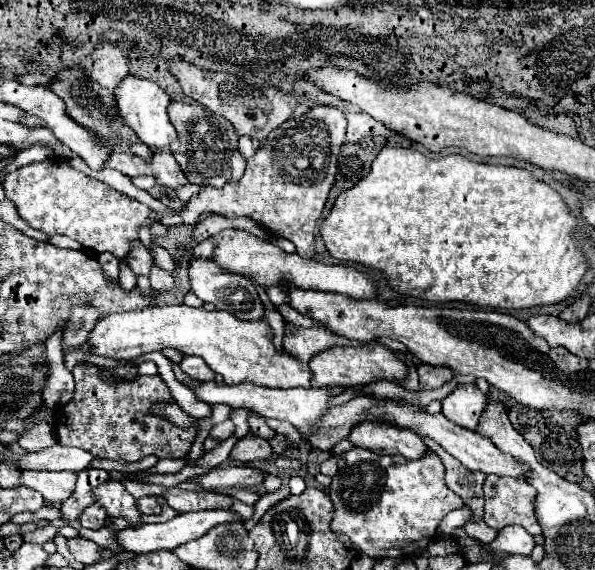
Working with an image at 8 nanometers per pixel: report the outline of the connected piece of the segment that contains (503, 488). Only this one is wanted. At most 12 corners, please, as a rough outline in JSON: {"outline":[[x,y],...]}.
{"outline":[[487,476],[485,524],[541,534],[535,488],[527,480]]}

